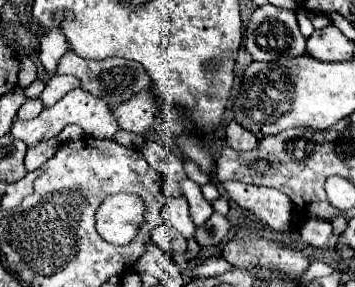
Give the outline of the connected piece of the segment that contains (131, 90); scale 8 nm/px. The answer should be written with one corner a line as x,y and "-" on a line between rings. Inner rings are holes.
67,50
65,56
59,62
59,70
57,74
69,74
81,80
81,88
85,92
91,92
93,96
99,96
101,100
107,100
107,106
111,110
115,110
119,104
127,102
131,96
135,96
141,90
149,90
151,88
151,80
145,74
143,66
139,62
133,60
125,60
125,58
105,58
105,60
85,60
79,58
75,52

